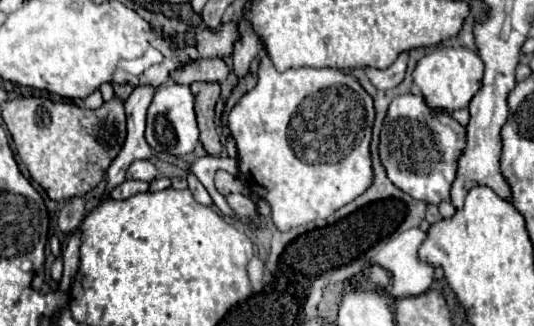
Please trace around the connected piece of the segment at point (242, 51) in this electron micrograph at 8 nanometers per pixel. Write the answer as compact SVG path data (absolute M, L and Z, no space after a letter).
M243 17L237 23L237 31L239 31L239 39L235 43L235 51L233 51L233 71L235 75L241 79L247 75L249 71L249 63L253 61L253 57L257 55L257 33L253 29L253 25Z

